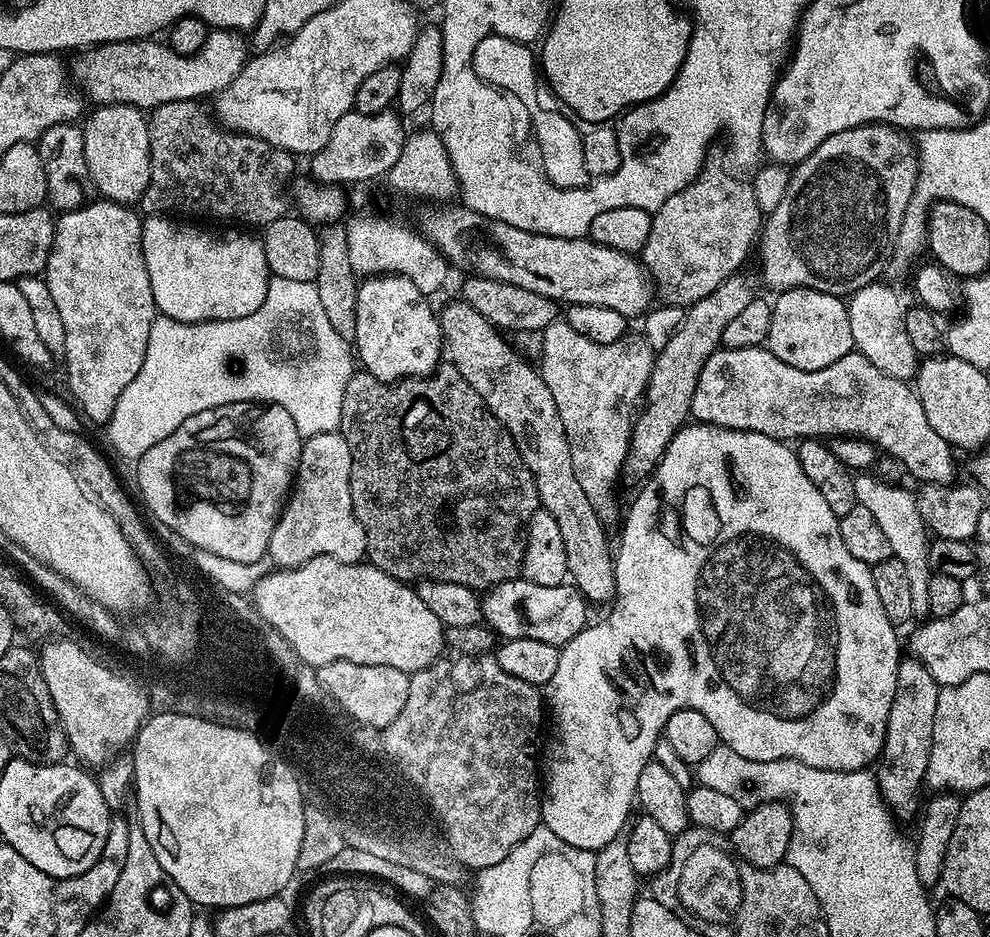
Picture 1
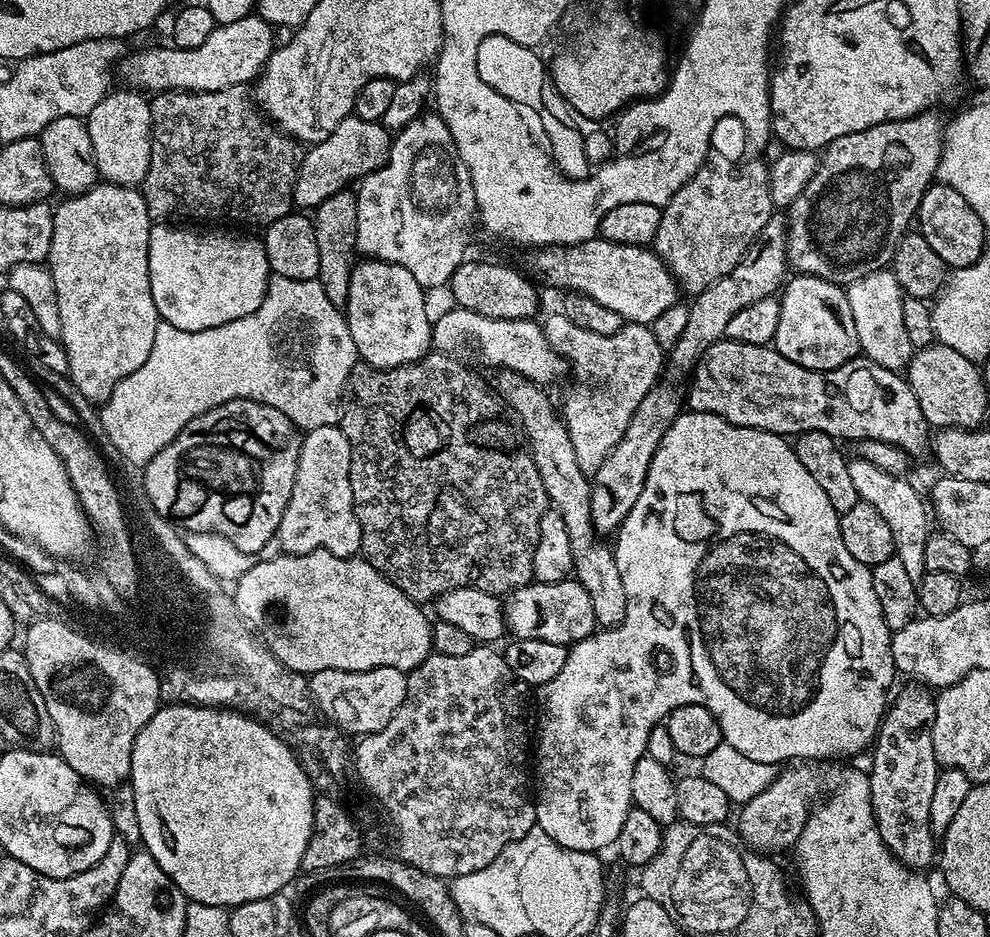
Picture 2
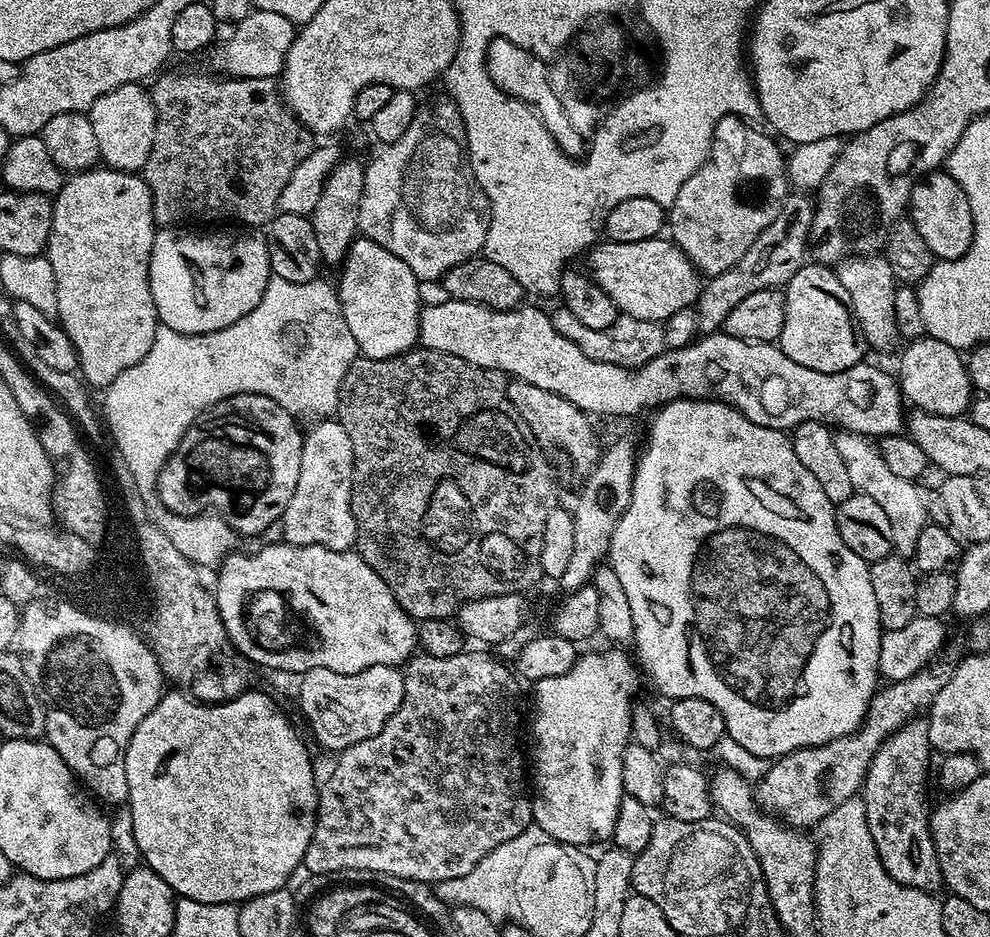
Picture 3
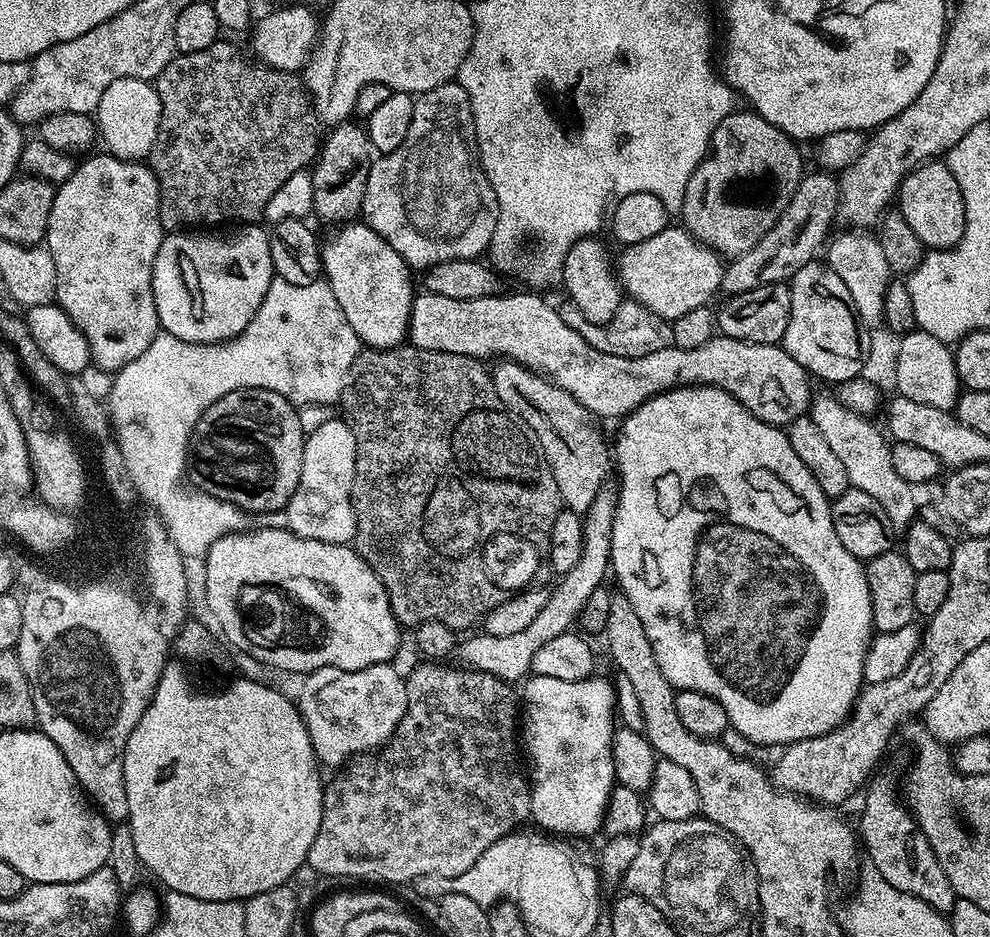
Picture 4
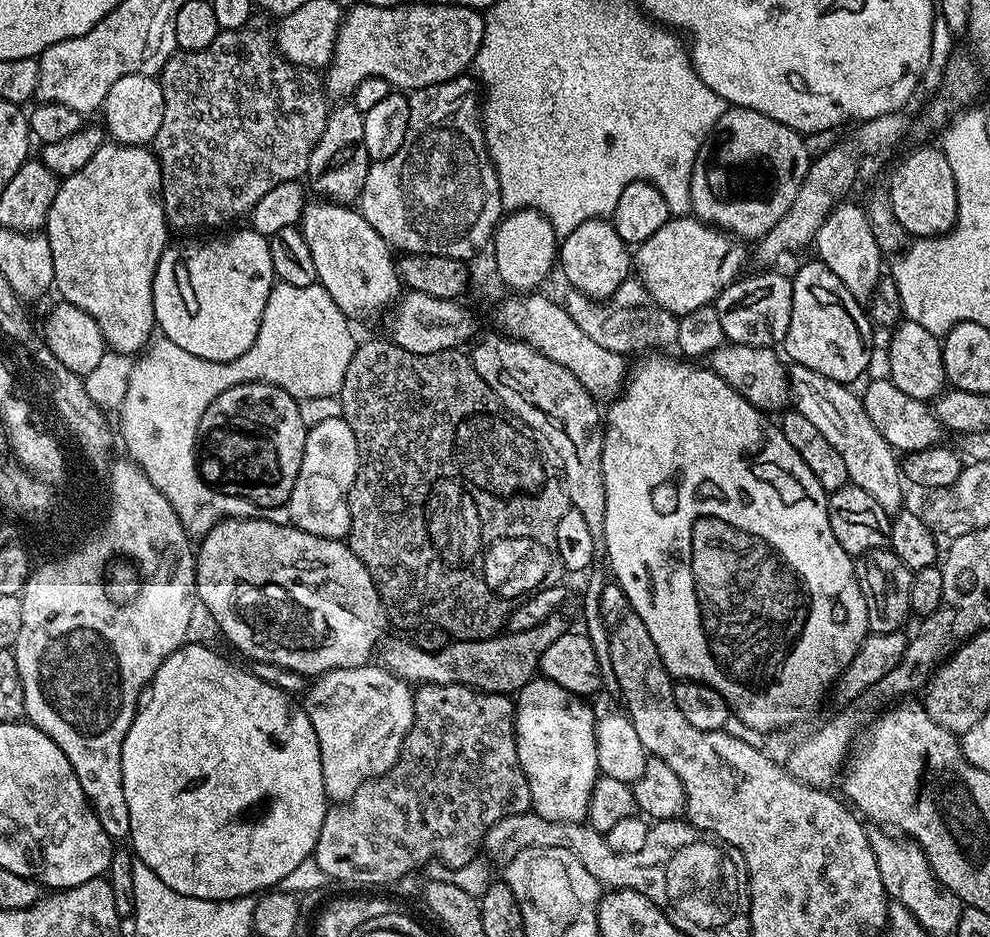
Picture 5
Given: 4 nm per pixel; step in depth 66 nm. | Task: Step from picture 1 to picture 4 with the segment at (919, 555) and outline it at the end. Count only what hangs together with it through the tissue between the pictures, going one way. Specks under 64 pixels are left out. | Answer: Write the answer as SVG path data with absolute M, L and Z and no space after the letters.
M820 394L811 399L809 415L825 435L834 454L845 463L848 483L851 487L870 494L883 510L891 524L902 532L917 517L915 489L894 470L891 445L887 437L867 417L847 407L837 395Z

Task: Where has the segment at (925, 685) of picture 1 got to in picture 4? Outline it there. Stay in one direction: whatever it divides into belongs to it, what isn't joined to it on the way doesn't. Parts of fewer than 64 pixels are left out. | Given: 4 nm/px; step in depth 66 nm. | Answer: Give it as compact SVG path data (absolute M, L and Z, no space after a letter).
M875 780L871 781L871 784L873 783L872 789L870 789L870 784L867 791L863 793L863 796L865 795L864 809L860 812L860 828L858 824L858 836L862 841L863 851L865 848L868 851L869 858L872 859L869 860L871 867L876 868L878 874L882 874L882 878L886 878L886 882L890 882L890 886L894 886L894 890L914 894L914 898L920 898L922 902L926 902L941 914L951 913L958 897L955 890L950 886L950 878L946 878L946 870L942 870L942 866L938 866L938 858L934 854L926 834L922 834L922 830L914 819L907 803L902 799L901 793L897 789L897 793L892 789L891 782Z

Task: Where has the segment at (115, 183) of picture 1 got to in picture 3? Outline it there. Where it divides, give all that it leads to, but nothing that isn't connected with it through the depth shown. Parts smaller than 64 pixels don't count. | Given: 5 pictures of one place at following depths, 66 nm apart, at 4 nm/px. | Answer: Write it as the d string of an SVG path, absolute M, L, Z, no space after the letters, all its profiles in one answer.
M139 83L123 84L98 98L94 106L88 109L86 115L90 118L90 126L94 126L94 134L98 138L100 159L107 167L117 168L123 172L139 173L150 158L150 150L154 146L154 126L156 125L156 107L151 95L144 92Z

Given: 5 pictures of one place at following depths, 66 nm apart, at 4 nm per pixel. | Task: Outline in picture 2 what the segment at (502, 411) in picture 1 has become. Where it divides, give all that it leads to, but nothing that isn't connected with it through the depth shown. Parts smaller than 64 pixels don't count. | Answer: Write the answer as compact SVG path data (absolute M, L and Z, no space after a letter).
M500 370L495 376L495 391L507 407L509 404L516 411L515 419L524 433L528 447L532 449L534 464L538 466L538 474L542 474L542 486L546 486L548 503L558 510L558 514L562 514L562 522L566 522L574 578L582 586L582 590L590 594L597 625L601 629L613 628L615 624L622 622L622 618L626 618L626 589L618 574L615 551L609 545L607 548L604 545L607 543L594 530L594 522L590 518L592 486L582 466L578 466L574 442L570 442L570 434L563 419L558 415L557 409L556 412L552 409L552 404L544 393L547 391L541 385L516 372Z

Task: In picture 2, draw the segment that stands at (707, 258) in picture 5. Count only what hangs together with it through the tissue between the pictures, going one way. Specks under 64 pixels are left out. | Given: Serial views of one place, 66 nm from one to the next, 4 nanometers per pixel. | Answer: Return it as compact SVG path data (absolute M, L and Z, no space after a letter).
M597 238L577 244L559 244L553 248L538 248L529 251L527 256L529 268L527 271L533 281L541 285L544 283L548 288L564 288L565 293L577 292L594 298L598 306L606 306L606 310L614 310L614 314L618 314L629 324L650 326L654 318L658 318L658 314L670 310L670 306L678 303L676 279L672 277L671 270L661 262L660 255L648 246L630 246Z

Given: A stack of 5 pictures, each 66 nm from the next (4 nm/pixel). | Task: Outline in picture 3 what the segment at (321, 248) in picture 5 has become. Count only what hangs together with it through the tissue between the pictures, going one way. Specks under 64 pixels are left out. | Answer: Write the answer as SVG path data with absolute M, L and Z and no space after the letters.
M358 238L350 246L339 272L338 295L342 318L346 318L350 334L354 334L359 355L385 360L417 347L422 284L416 279L414 270L402 262L402 258L390 254L390 250L386 250L386 246L378 246L378 242Z

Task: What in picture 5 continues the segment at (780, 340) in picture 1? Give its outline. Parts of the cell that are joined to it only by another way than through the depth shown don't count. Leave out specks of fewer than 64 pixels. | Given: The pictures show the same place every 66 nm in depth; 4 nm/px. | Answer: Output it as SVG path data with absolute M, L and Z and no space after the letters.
M818 258L802 265L791 281L790 330L786 330L783 355L793 365L801 364L840 384L855 385L855 380L872 364L874 325L865 305L856 300L854 294L846 290L842 278Z

